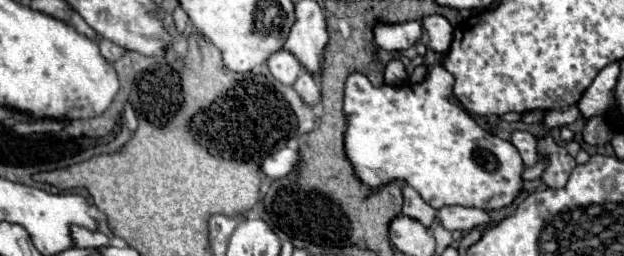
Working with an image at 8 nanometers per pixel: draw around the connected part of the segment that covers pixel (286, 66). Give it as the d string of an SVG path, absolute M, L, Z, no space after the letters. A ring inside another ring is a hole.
M287 50L275 52L275 54L267 60L267 64L269 64L271 74L273 74L281 84L285 84L285 86L293 86L295 80L297 80L297 76L299 76L301 70L303 70L303 66L299 64L299 60L297 60L291 52L287 52Z

